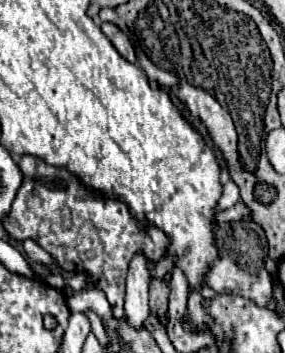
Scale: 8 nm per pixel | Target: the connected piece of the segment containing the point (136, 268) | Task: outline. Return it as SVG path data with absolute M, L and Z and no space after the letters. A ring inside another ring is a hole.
M135 252L129 264L125 296L125 316L135 328L141 328L143 320L149 316L149 280L149 260L143 252Z

